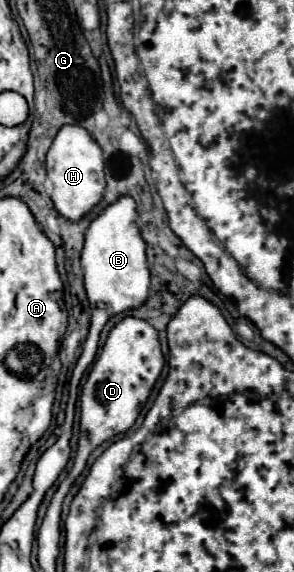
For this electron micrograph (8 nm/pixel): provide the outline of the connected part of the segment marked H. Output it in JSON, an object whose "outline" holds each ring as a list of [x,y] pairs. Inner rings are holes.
{"outline":[[[63,126],[55,136],[47,152],[47,178],[53,184],[51,200],[55,210],[71,220],[81,220],[93,206],[97,206],[105,192],[105,174],[103,174],[103,152],[93,140],[93,136],[81,126]]]}

